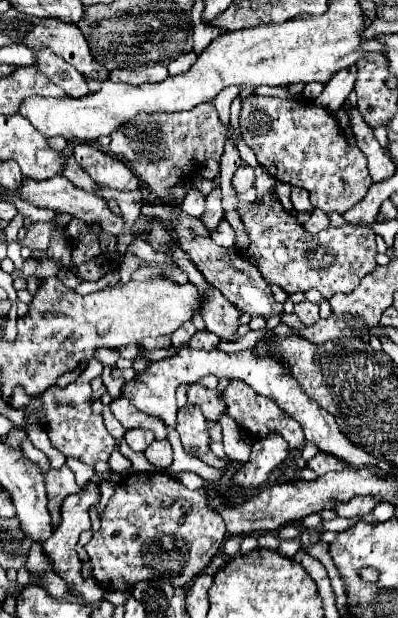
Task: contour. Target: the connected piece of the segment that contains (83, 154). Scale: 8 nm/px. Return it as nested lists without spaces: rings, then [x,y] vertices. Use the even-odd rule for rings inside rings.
[[[77,143],[73,147],[73,157],[87,171],[87,175],[101,187],[117,191],[139,187],[139,179],[131,173],[131,169],[125,163],[87,143]]]

